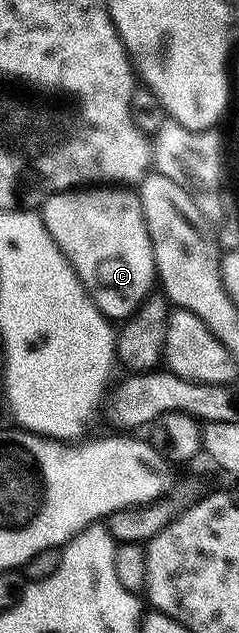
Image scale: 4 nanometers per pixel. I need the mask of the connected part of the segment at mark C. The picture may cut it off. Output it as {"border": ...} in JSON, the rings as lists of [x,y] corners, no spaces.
{"border":[[[98,184],[93,188],[75,188],[51,194],[40,207],[40,213],[52,240],[70,262],[84,289],[98,306],[99,311],[110,320],[125,320],[151,293],[156,282],[154,253],[140,208],[137,193],[130,188],[115,188],[110,184]]]}

